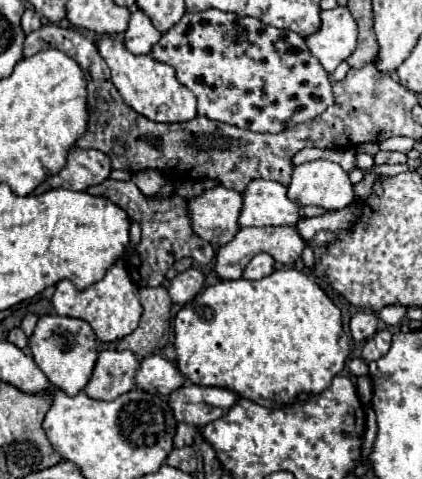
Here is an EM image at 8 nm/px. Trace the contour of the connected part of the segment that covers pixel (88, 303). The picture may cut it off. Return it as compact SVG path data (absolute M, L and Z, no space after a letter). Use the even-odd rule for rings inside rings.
M121 262L113 264L105 278L91 284L87 290L77 290L69 280L61 280L55 286L55 294L51 298L53 308L59 316L73 316L81 318L91 324L97 340L113 342L121 340L123 336L131 334L141 318L141 302L139 302L139 288L131 282L125 266Z

